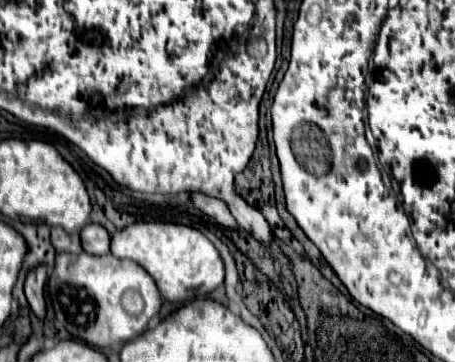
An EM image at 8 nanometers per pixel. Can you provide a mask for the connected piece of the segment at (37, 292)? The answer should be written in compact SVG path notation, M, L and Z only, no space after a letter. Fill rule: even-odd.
M39 265L39 267L31 269L29 275L27 275L27 281L25 281L27 301L29 301L31 309L33 309L33 313L35 313L41 321L45 319L45 295L43 295L45 281L47 281L45 265Z

